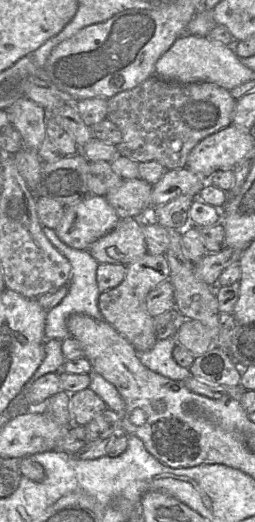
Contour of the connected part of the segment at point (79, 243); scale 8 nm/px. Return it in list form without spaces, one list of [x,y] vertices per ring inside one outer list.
[[[88,195],[75,204],[64,206],[63,218],[55,232],[62,242],[74,249],[88,250],[92,243],[113,230],[120,220],[114,208],[103,196]]]

